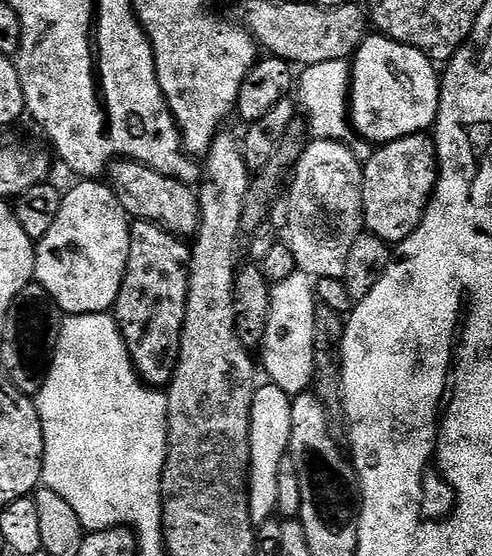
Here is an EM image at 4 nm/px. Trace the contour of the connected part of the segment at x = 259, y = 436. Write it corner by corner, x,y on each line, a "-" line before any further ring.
264,383
257,388
250,407
250,463
248,464
248,502
250,519
259,527
278,513
278,471
282,459
289,456
290,411
292,397
282,387

